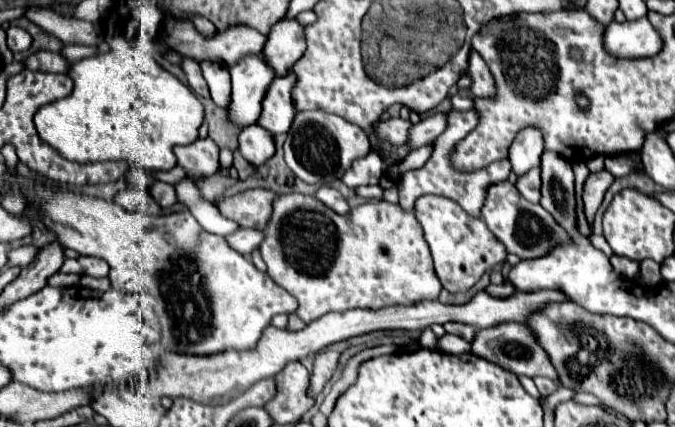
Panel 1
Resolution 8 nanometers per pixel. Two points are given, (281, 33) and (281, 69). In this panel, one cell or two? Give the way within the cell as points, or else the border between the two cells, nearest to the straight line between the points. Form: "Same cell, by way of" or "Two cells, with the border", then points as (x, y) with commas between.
Same cell, by way of (287, 51)

